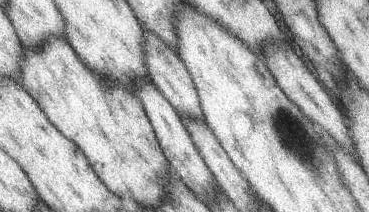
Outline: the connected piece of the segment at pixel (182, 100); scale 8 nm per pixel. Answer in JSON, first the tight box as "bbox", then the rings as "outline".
{"bbox":[144,29,204,121],"outline":[[[147,29],[144,30],[144,63],[150,81],[166,96],[171,106],[180,114],[181,118],[187,117],[193,120],[204,121],[204,116],[200,107],[198,92],[191,75],[185,68],[184,61],[179,58],[164,40]]]}

